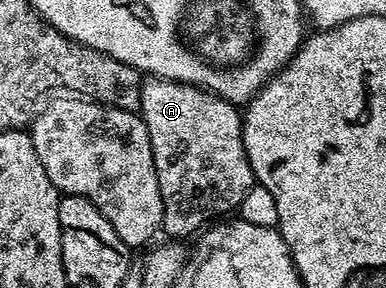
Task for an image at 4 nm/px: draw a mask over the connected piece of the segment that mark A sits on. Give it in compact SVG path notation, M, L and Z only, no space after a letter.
M147 76L140 83L139 89L141 102L138 113L149 130L149 146L153 150L157 182L161 186L161 232L172 241L183 242L186 236L194 237L204 226L234 213L241 198L245 198L245 194L249 194L251 187L257 183L243 141L243 117L236 105L196 84L182 84L176 80L162 80L160 76Z

